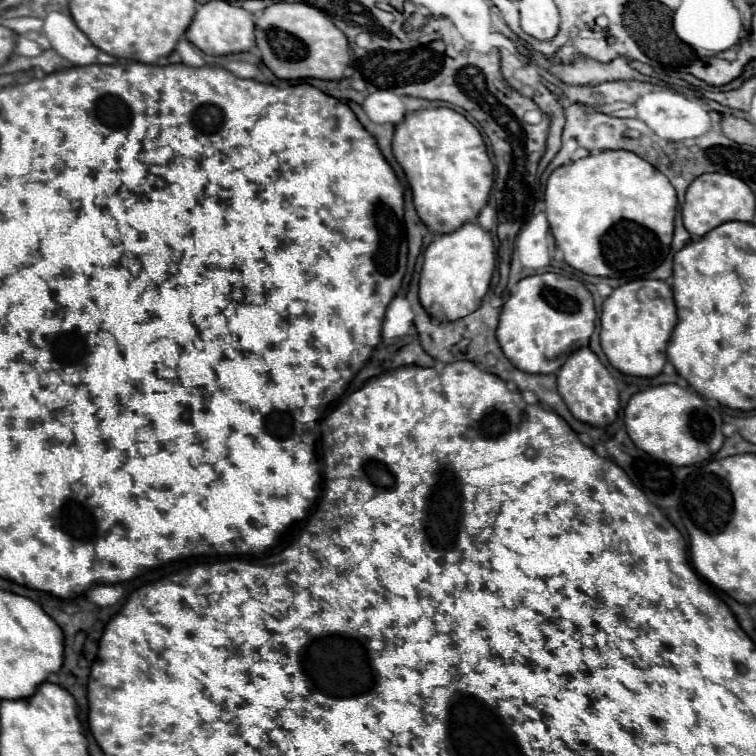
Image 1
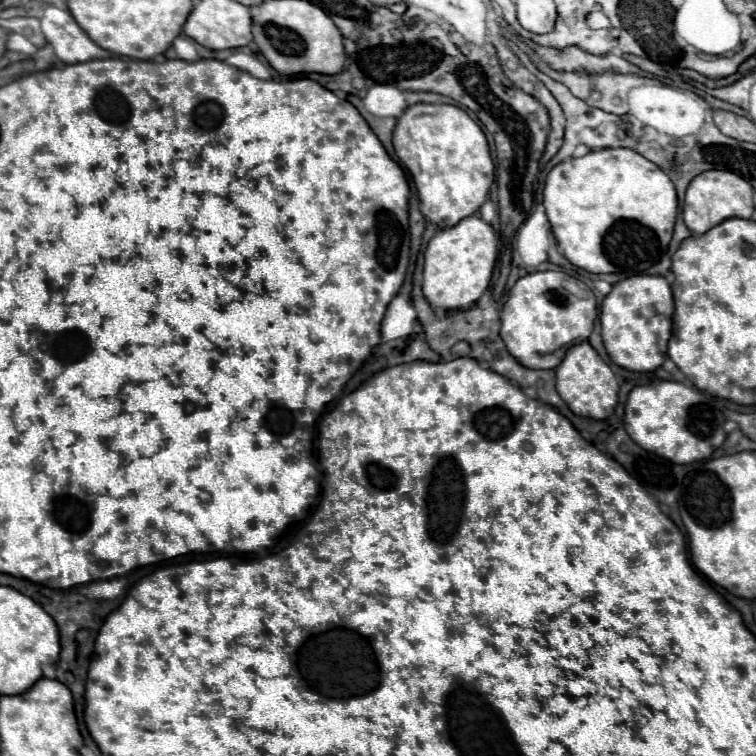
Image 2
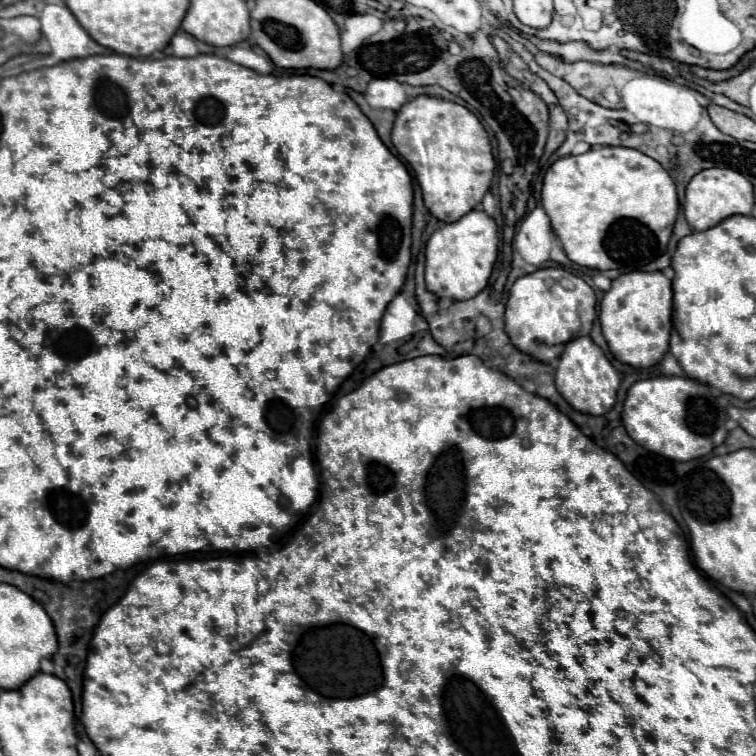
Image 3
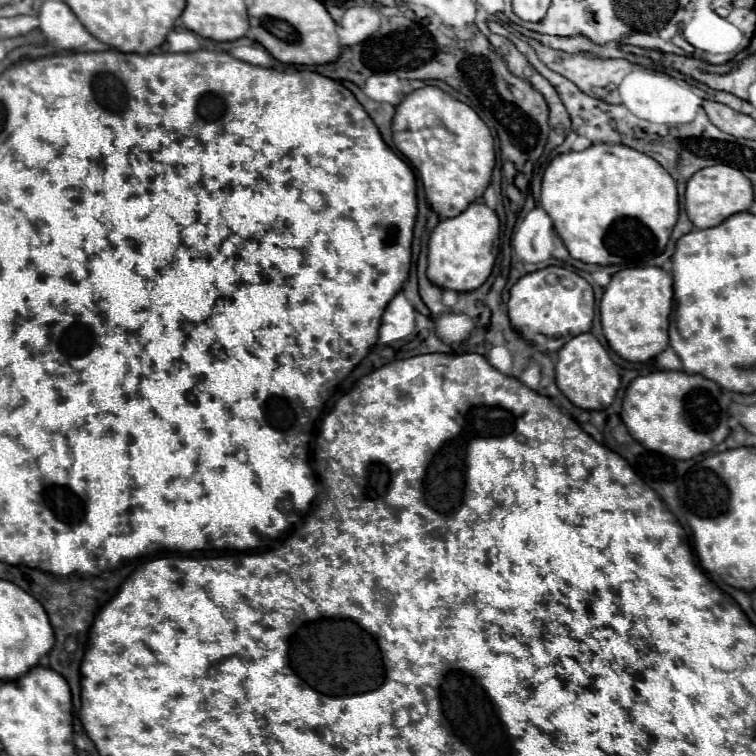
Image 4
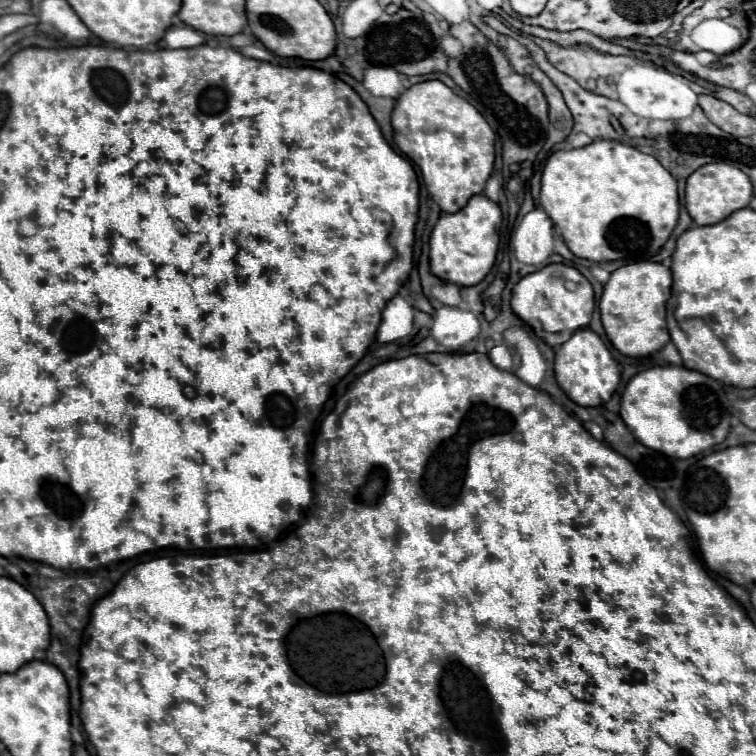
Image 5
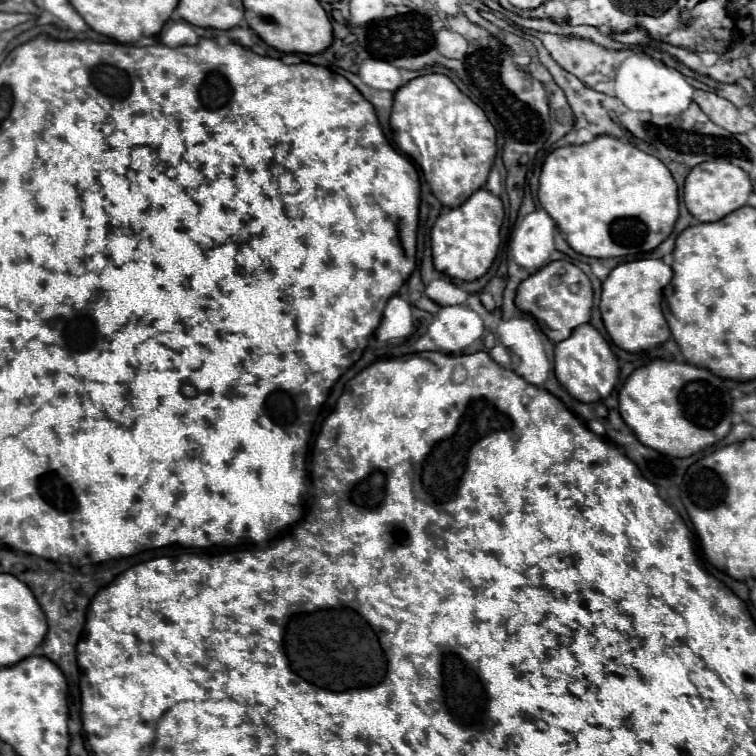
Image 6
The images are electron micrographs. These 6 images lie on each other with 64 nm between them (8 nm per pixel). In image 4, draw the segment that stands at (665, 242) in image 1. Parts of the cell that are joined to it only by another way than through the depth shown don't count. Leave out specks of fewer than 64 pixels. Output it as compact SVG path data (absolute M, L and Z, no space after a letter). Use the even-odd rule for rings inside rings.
M592 144L590 148L582 150L582 152L566 152L566 154L558 154L556 158L552 158L552 162L548 164L544 178L542 178L542 198L540 198L542 208L546 210L546 214L552 218L554 230L558 232L558 236L562 238L564 246L568 248L570 256L576 260L582 260L586 264L600 264L600 266L608 266L608 264L618 264L618 266L646 266L652 258L660 256L670 234L672 228L678 220L678 192L676 192L676 182L672 180L672 176L650 156L628 148L624 144Z

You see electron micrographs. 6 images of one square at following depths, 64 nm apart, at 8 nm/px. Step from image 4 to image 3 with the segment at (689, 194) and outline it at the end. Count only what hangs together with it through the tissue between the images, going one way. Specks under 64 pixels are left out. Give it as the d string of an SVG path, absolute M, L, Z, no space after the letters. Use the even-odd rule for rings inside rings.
M708 168L698 172L686 186L686 220L694 230L708 230L734 214L752 214L754 190L750 180L732 168Z

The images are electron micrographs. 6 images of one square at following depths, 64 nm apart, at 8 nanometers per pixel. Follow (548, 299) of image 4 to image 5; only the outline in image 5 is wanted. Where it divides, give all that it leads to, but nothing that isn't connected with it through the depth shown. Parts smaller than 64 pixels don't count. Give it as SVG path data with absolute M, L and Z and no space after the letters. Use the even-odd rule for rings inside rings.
M548 264L538 272L524 276L512 290L512 310L518 318L530 324L538 338L550 346L562 344L570 338L570 332L586 328L594 310L592 284L572 266Z

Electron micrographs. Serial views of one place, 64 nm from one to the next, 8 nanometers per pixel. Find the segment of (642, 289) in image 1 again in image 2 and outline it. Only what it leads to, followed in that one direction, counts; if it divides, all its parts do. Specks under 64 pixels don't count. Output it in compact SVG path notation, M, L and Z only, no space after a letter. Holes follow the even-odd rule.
M636 274L616 282L600 310L602 340L610 358L632 372L650 372L662 366L672 332L672 314L672 288L664 276Z

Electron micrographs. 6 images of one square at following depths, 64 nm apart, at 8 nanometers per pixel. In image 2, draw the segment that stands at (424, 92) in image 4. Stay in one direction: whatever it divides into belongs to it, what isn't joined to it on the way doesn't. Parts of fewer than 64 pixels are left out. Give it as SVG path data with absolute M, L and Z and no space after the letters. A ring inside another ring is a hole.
M412 104L396 120L392 144L396 156L408 168L416 182L420 210L430 222L438 224L440 228L446 228L446 224L458 224L462 216L470 216L470 212L480 210L494 182L494 162L482 128L468 116L466 110L452 104Z

